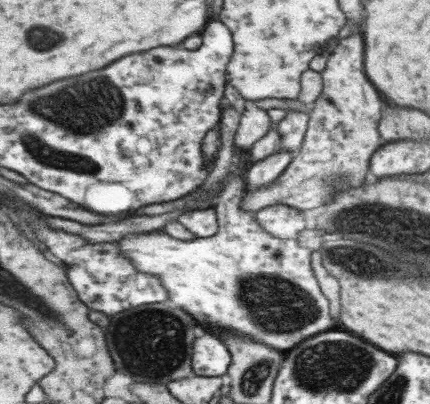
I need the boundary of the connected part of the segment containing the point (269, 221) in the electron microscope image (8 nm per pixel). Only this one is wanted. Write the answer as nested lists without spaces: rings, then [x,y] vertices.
[[[286,205],[264,207],[256,211],[253,218],[268,234],[281,239],[296,239],[304,229],[302,211]]]

